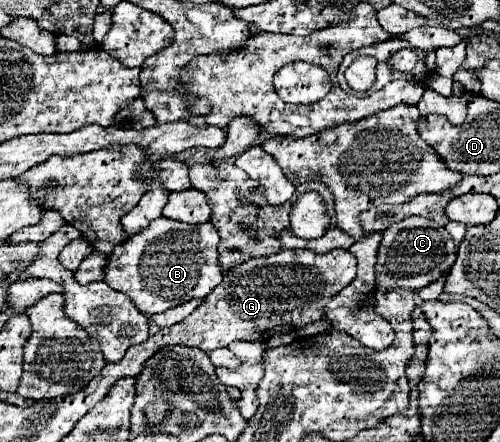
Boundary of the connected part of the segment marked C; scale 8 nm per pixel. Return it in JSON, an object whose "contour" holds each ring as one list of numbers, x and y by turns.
{"contour":[[410,216,382,232,382,242,378,246,376,260,376,290,408,288,420,290,434,282,442,272,450,270,456,260,456,246,450,234,438,226,434,220,422,216]]}

